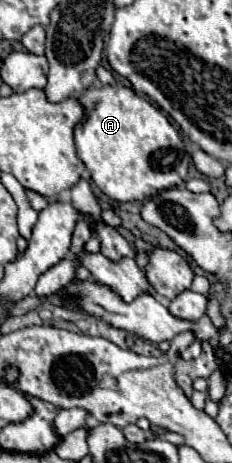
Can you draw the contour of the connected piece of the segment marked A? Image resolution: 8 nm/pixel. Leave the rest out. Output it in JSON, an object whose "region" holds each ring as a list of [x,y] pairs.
{"region":[[[119,84],[89,88],[79,100],[85,106],[85,118],[75,126],[77,154],[93,182],[109,198],[117,202],[147,200],[161,190],[185,186],[191,156],[179,132],[159,108],[137,96],[131,88]]]}

